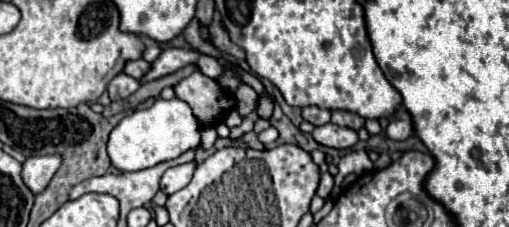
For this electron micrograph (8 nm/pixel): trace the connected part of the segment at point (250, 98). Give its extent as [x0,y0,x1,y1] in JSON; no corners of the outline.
[235,85,257,117]

